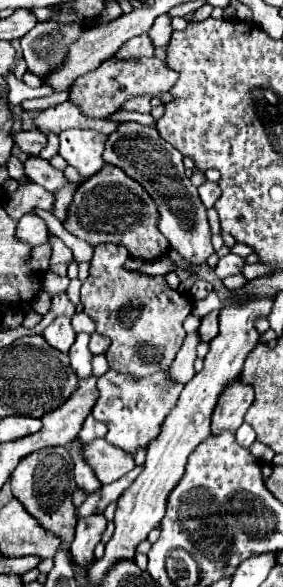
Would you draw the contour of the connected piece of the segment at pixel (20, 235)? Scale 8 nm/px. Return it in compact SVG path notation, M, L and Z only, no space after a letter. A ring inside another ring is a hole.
M26 214L16 226L16 238L20 242L30 244L32 248L38 244L44 244L48 240L46 222L42 218L38 218L36 214Z

